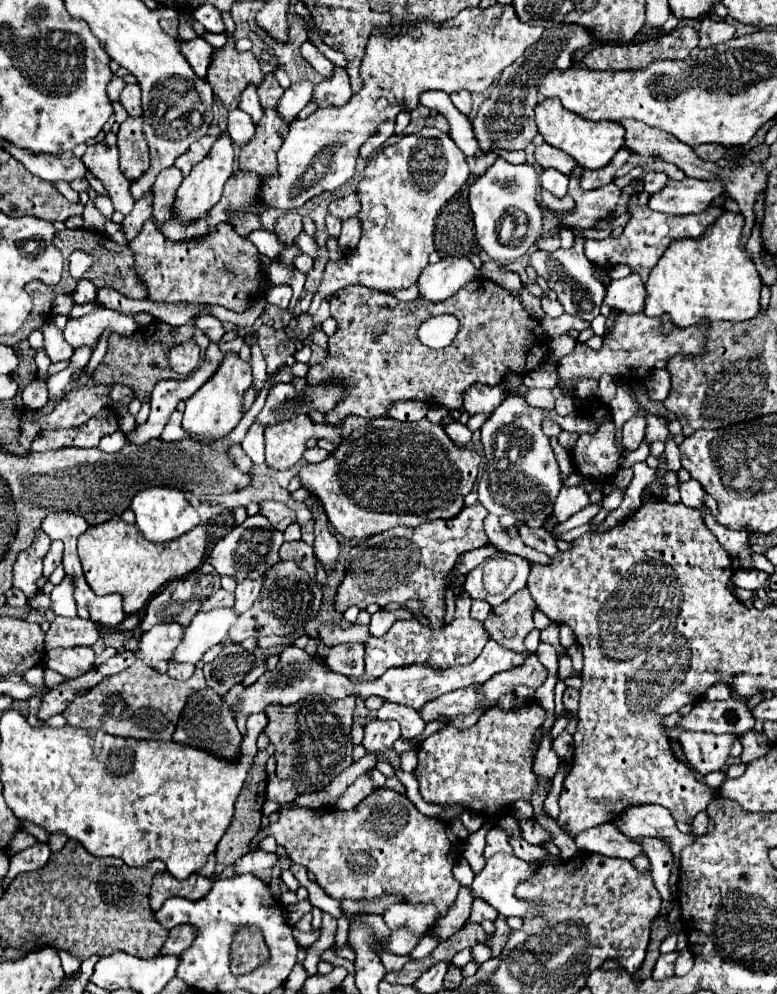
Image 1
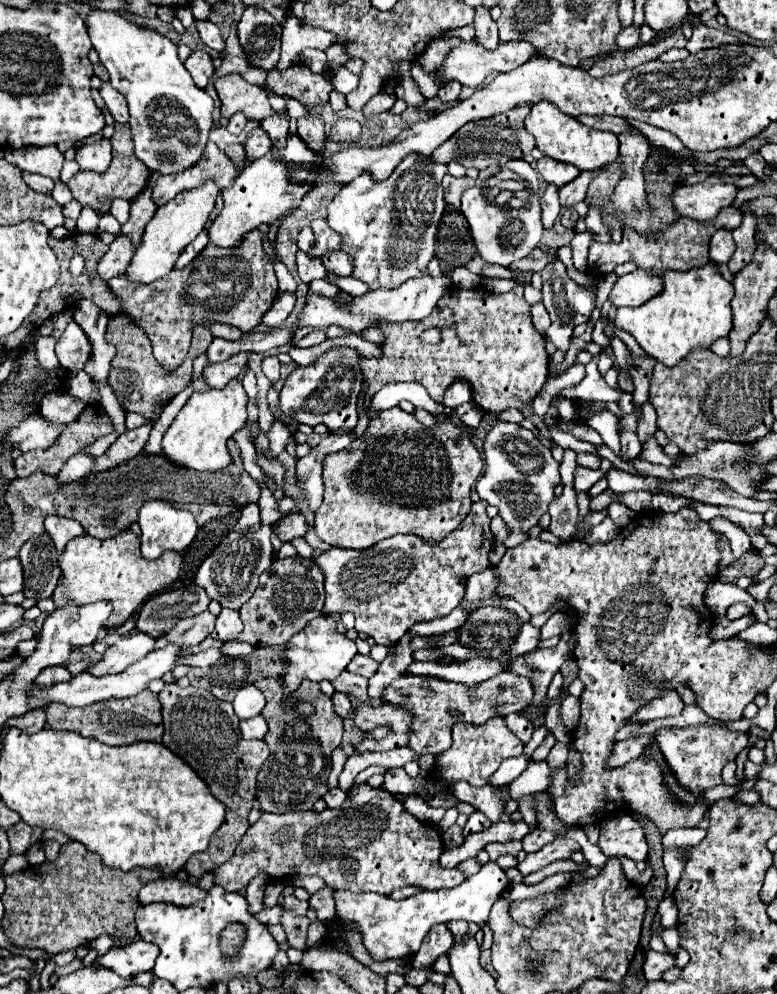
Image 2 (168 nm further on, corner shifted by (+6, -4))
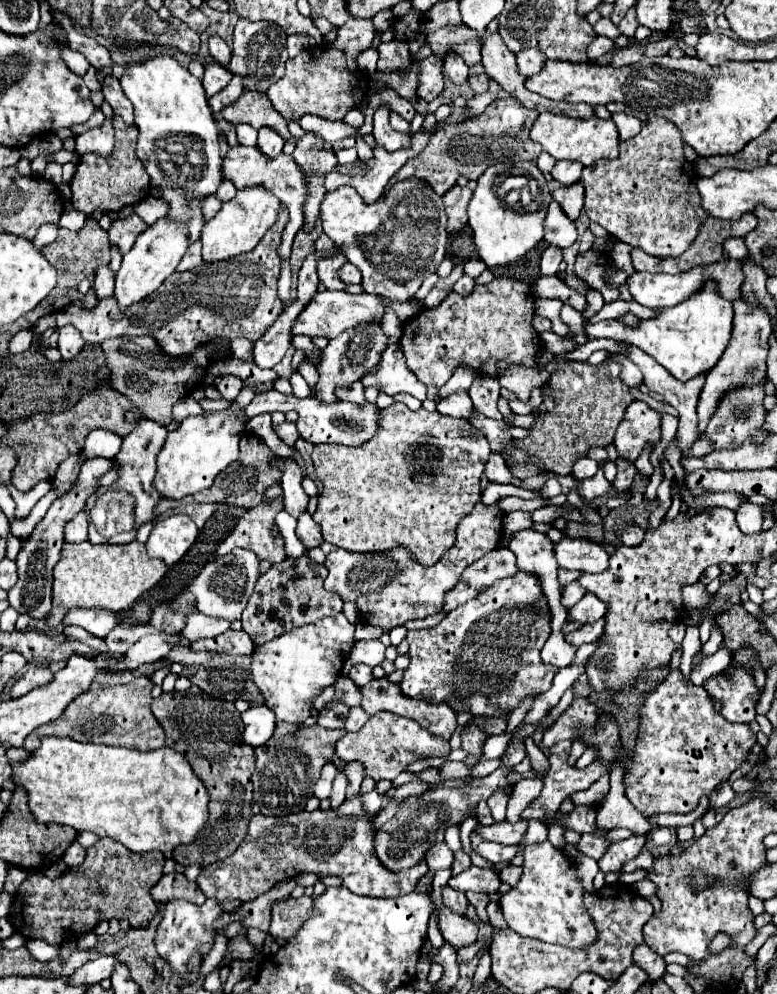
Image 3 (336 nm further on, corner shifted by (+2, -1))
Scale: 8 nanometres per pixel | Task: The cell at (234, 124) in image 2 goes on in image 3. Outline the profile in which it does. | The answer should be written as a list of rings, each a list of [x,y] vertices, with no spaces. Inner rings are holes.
[[[236,125],[234,129],[238,133],[238,143],[240,145],[256,145],[258,131],[252,125]]]

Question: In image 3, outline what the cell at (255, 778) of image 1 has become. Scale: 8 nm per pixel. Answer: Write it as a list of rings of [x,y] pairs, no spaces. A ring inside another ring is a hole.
[[[200,687],[162,693],[152,701],[152,713],[166,731],[166,745],[182,753],[198,779],[210,789],[210,819],[190,845],[174,849],[172,859],[184,867],[206,867],[230,857],[248,833],[252,819],[252,773],[256,769],[254,747],[242,741],[242,717],[232,701],[210,697]]]

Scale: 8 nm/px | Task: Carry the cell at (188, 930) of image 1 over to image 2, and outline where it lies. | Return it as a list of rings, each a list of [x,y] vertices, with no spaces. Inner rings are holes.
[[[136,940],[128,946],[114,946],[104,956],[92,962],[94,968],[108,968],[116,972],[120,978],[134,978],[142,972],[150,972],[154,968],[154,960],[158,958],[158,946],[146,944],[144,940]]]

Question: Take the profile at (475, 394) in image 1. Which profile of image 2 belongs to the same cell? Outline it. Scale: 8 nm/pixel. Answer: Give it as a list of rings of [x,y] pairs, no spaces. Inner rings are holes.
[[[456,380],[454,384],[450,384],[450,388],[444,392],[444,400],[442,404],[448,408],[458,408],[464,402],[472,400],[472,388],[470,384],[466,384],[466,380]]]

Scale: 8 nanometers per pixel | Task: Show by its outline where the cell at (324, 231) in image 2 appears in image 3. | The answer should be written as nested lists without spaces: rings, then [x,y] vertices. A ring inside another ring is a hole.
[[[336,253],[336,255],[328,255],[328,257],[318,259],[318,277],[326,285],[326,289],[344,291],[344,283],[338,279],[338,269],[344,263],[346,263],[344,253]]]

